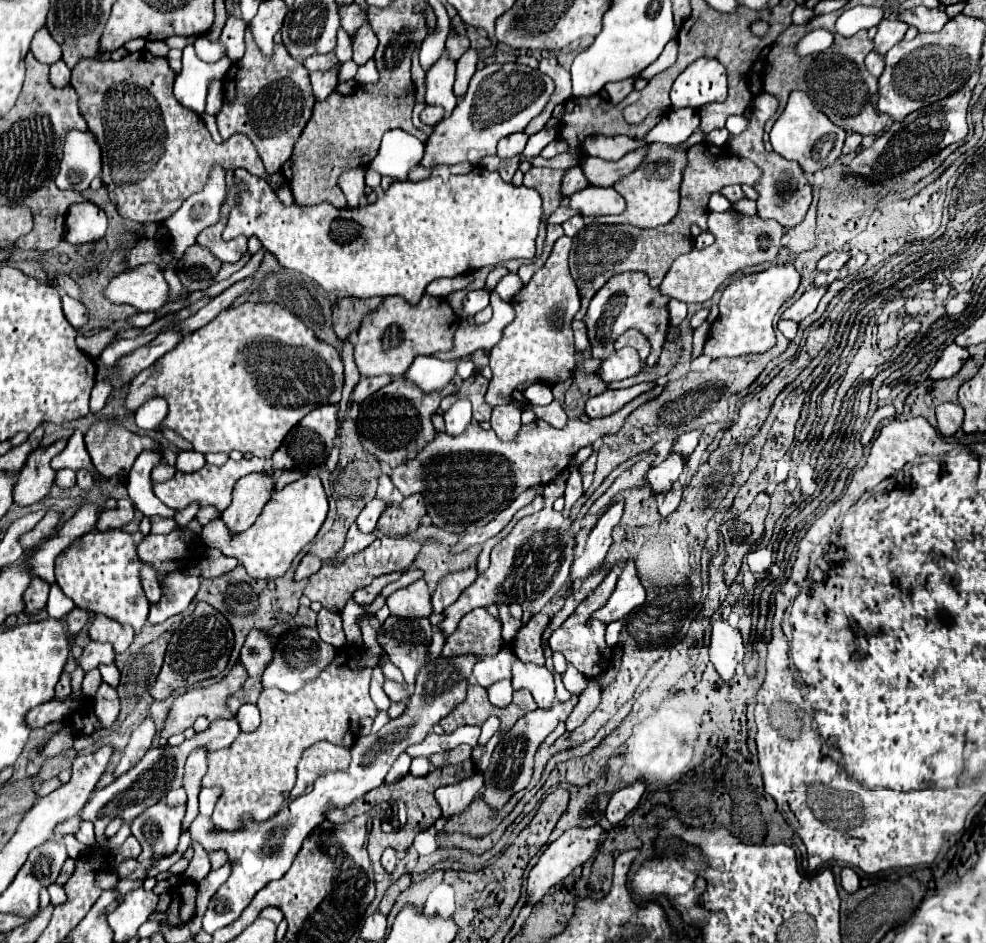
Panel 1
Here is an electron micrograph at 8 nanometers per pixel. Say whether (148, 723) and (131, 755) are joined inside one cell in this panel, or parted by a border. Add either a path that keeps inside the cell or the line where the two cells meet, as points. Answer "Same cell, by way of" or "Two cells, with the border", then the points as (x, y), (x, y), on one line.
Same cell, by way of (140, 739)

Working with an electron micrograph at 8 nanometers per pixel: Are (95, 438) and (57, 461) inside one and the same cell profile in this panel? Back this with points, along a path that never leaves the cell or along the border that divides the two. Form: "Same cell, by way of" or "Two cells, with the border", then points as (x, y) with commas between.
Two cells, with the border (85, 436), (85, 445), (88, 449), (91, 461), (94, 463), (96, 470), (98, 470), (98, 472), (100, 472), (100, 474), (103, 476), (103, 480)

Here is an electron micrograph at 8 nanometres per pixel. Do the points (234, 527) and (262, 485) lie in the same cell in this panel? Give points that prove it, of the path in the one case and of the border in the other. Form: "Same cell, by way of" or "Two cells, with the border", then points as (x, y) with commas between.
Same cell, by way of (237, 528)

